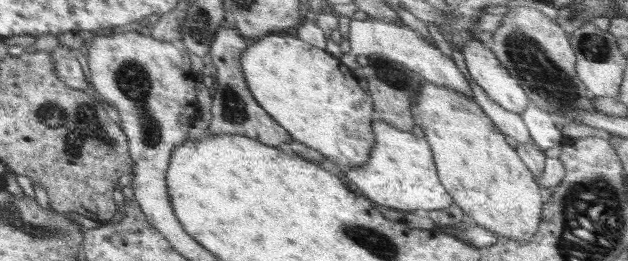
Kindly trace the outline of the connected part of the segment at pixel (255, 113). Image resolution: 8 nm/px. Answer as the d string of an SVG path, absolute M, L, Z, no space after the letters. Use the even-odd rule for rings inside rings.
M225 20L222 26L216 31L214 35L214 40L211 42L209 53L212 56L212 62L217 68L216 82L214 84L216 92L214 92L214 97L212 98L212 119L210 120L210 125L208 127L209 134L215 135L242 135L248 138L258 139L260 142L266 143L267 146L279 146L280 148L286 146L286 144L292 144L293 137L281 125L278 123L258 102L257 99L253 97L253 93L249 90L248 82L245 78L244 70L242 69L242 56L244 52L248 49L248 40L244 40L240 33L236 34L234 29L229 28L225 25Z

